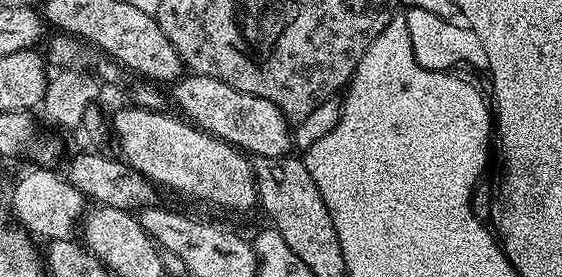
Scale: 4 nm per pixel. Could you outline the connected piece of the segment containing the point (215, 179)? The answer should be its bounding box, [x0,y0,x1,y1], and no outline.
[111,107,258,213]

